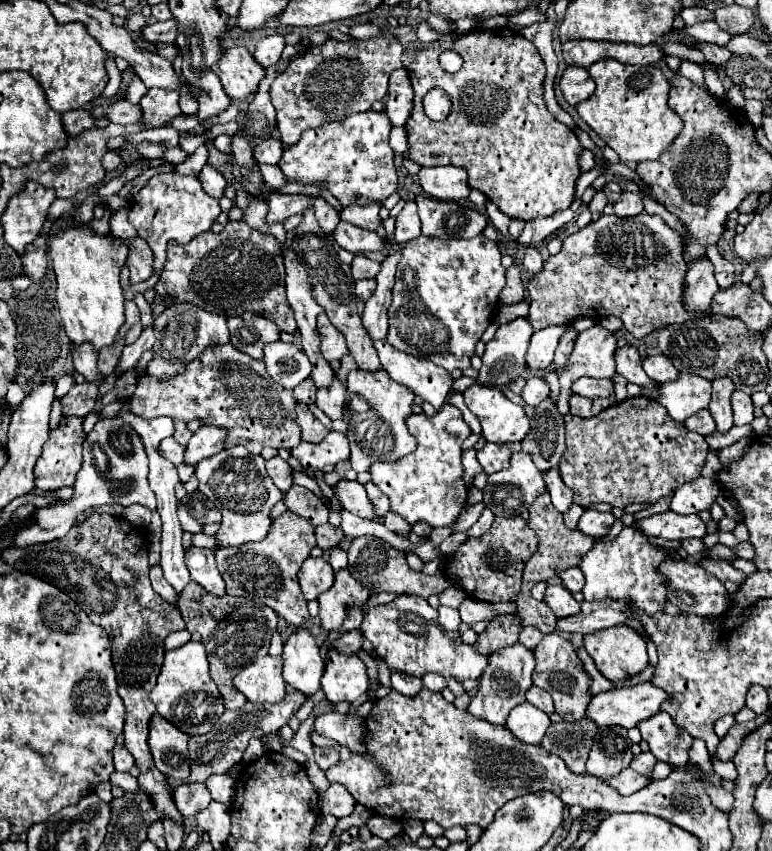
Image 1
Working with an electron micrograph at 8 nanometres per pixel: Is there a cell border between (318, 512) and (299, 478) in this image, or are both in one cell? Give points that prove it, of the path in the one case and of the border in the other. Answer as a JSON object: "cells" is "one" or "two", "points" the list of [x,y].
{"cells":"two","points":[[294,484],[308,488],[316,496],[319,496],[323,502],[326,502]]}

